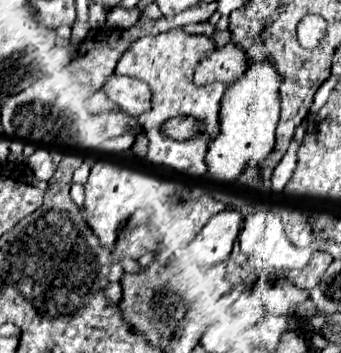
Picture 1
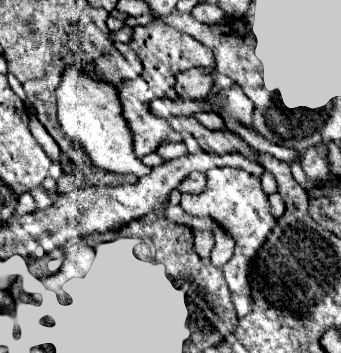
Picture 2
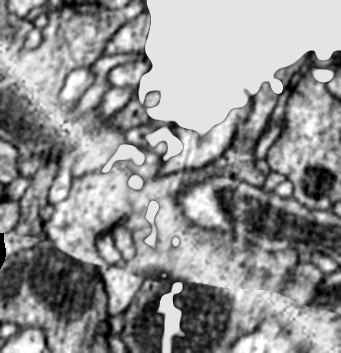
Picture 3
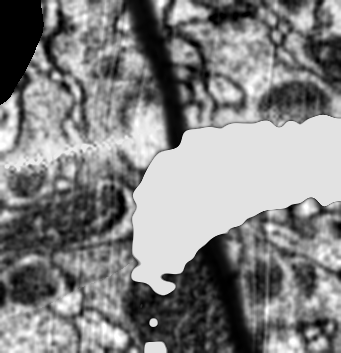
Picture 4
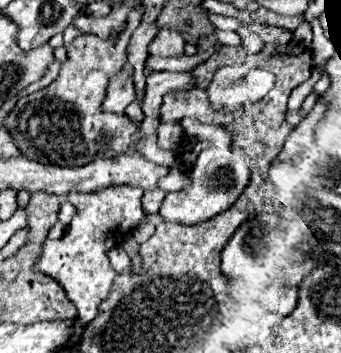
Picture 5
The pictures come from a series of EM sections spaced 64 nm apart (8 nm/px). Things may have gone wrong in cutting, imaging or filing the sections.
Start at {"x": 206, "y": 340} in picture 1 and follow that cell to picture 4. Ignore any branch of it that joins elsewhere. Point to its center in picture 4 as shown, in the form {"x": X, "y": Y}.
{"x": 111, "y": 337}

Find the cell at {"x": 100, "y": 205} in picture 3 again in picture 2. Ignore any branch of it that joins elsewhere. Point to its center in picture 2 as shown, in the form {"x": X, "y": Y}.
{"x": 233, "y": 199}

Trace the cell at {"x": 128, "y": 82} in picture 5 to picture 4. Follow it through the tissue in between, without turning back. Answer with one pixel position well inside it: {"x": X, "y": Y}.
{"x": 224, "y": 93}

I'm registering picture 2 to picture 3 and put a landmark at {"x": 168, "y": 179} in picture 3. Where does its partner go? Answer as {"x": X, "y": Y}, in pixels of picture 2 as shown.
{"x": 146, "y": 189}

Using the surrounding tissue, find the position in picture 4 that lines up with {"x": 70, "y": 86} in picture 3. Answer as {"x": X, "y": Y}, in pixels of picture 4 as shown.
{"x": 236, "y": 103}

